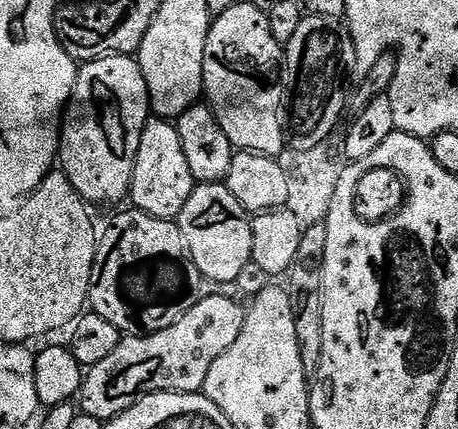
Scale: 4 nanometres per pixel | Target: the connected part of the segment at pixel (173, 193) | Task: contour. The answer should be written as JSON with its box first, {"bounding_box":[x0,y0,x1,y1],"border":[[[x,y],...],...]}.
{"bounding_box":[130,116,196,220],"border":[[[158,116],[148,117],[141,132],[141,148],[133,168],[130,205],[154,218],[175,220],[185,208],[196,185],[193,172],[189,172],[189,160],[185,160],[185,148],[181,148],[178,125]]]}

